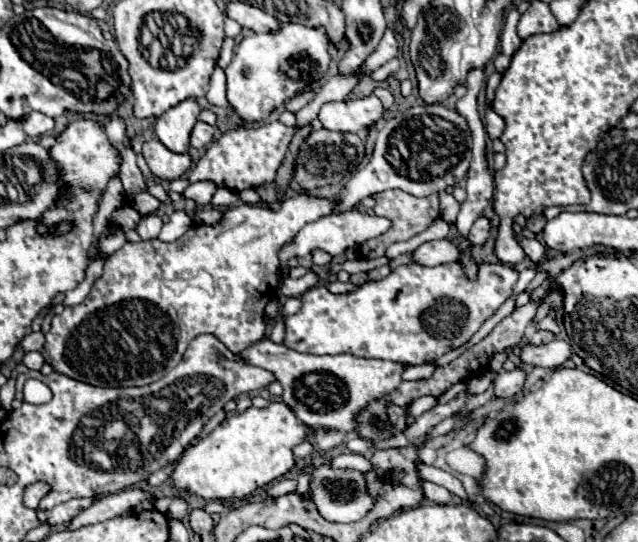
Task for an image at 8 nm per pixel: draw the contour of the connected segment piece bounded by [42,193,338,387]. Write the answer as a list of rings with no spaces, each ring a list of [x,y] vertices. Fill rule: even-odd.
[[[296,193],[294,197],[288,197],[280,203],[278,209],[270,209],[270,207],[260,207],[260,205],[238,205],[234,209],[228,209],[222,217],[222,221],[218,225],[192,225],[188,229],[188,233],[184,237],[180,237],[174,243],[164,243],[160,239],[150,239],[150,241],[140,241],[140,243],[126,243],[122,249],[118,249],[114,255],[110,255],[106,259],[104,265],[104,275],[94,283],[94,287],[90,289],[88,297],[74,307],[66,307],[60,315],[52,317],[52,327],[46,333],[46,343],[42,349],[42,355],[46,359],[46,363],[50,363],[54,367],[54,371],[68,375],[72,379],[84,381],[88,385],[96,385],[96,387],[142,387],[142,385],[150,385],[154,381],[158,381],[160,377],[164,377],[170,369],[174,369],[188,343],[202,335],[202,333],[210,333],[214,335],[220,343],[224,343],[232,353],[240,353],[246,347],[250,347],[252,343],[260,341],[266,335],[266,323],[264,323],[264,307],[266,303],[274,297],[278,285],[280,285],[280,259],[278,259],[278,251],[284,243],[288,243],[306,223],[312,223],[324,215],[330,215],[334,209],[338,207],[338,199],[326,199],[326,197],[314,197],[308,193]]]

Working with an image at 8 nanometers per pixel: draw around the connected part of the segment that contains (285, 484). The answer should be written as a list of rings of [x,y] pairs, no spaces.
[[[282,479],[282,481],[276,481],[272,487],[268,487],[268,489],[266,489],[266,495],[272,497],[272,499],[276,499],[276,497],[280,497],[280,495],[286,495],[286,493],[294,491],[296,485],[298,485],[296,479]]]

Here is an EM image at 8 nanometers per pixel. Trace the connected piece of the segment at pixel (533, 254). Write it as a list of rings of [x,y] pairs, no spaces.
[[[514,223],[514,233],[516,233],[518,241],[522,243],[522,247],[524,247],[526,255],[528,255],[534,263],[540,263],[540,259],[542,259],[542,257],[544,257],[544,253],[546,253],[544,243],[538,243],[538,241],[528,241],[528,239],[522,235],[522,229],[520,229],[516,223]]]

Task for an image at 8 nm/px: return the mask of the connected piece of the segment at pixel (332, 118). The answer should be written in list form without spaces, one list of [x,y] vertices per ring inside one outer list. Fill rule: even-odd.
[[[376,95],[350,101],[330,101],[320,107],[318,119],[324,129],[330,131],[350,131],[358,133],[368,125],[374,125],[382,119],[384,107]]]

